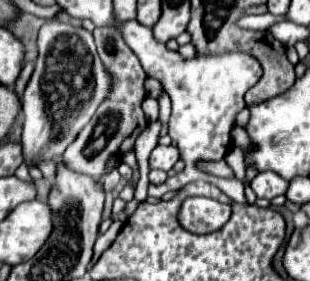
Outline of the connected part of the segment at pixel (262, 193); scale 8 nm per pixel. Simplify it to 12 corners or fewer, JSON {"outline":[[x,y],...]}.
{"outline":[[270,171],[258,173],[250,187],[260,199],[286,193],[288,181]]}

